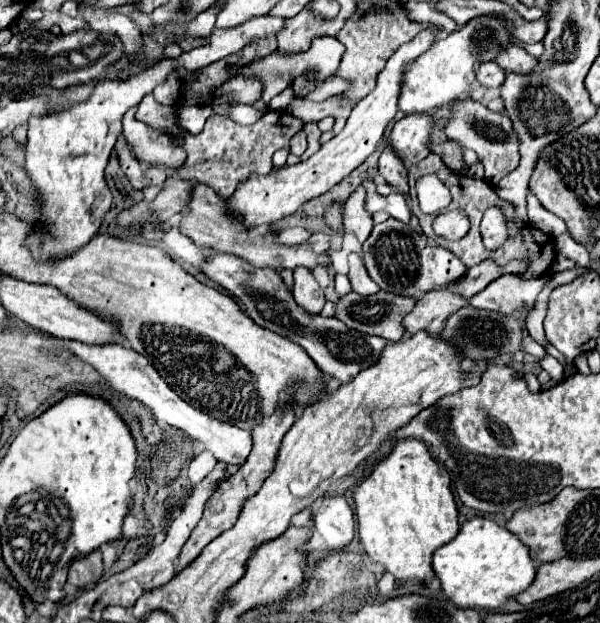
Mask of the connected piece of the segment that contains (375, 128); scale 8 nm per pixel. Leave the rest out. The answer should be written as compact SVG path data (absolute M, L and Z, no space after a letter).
M428 27L426 31L418 33L414 41L402 45L386 63L384 71L378 75L378 83L372 93L368 93L350 113L346 127L328 143L322 145L318 153L314 153L308 161L302 161L298 165L286 165L278 171L272 171L270 175L250 175L248 181L244 181L232 197L228 197L228 207L234 211L236 217L240 217L248 227L258 225L272 225L274 221L294 213L300 205L304 205L310 199L316 199L330 191L336 183L340 183L346 175L350 175L378 145L378 141L384 135L386 125L392 121L392 117L398 111L398 95L400 95L400 81L402 81L402 69L406 63L412 63L420 53L424 53L440 33L440 27Z

